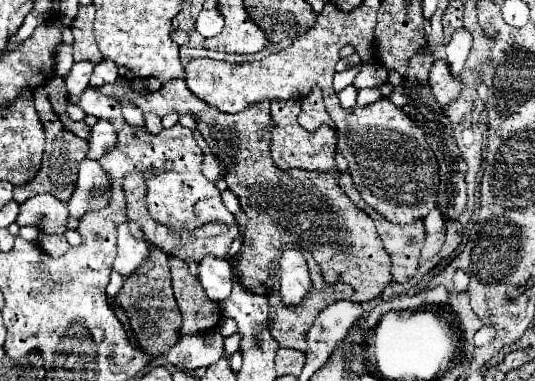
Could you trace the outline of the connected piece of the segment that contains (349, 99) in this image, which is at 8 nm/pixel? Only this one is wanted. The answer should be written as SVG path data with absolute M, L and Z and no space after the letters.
M350 84L342 92L338 92L338 98L340 98L342 108L352 108L356 104L356 94L358 94L358 90L356 90L354 84Z

